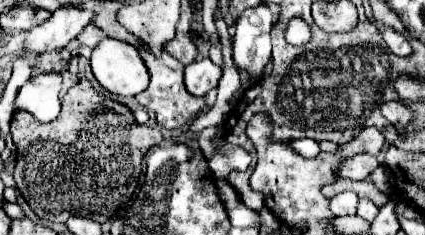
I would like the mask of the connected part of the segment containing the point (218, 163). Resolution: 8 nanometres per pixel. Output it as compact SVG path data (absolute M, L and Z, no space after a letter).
M216 138L214 146L216 146L216 154L208 162L208 166L216 178L228 176L232 170L246 170L250 166L252 158L240 146L230 146L222 138Z

